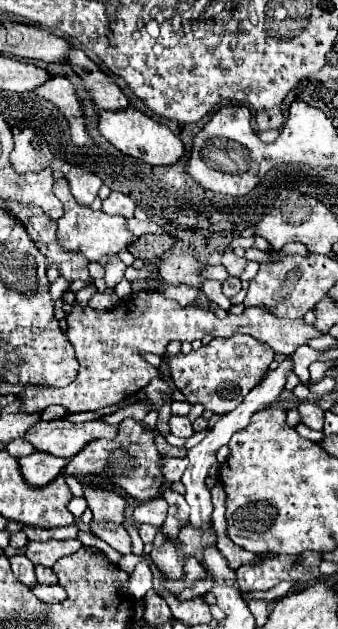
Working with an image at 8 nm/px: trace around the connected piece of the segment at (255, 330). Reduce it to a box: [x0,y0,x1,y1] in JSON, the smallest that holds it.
[16,290,322,412]

